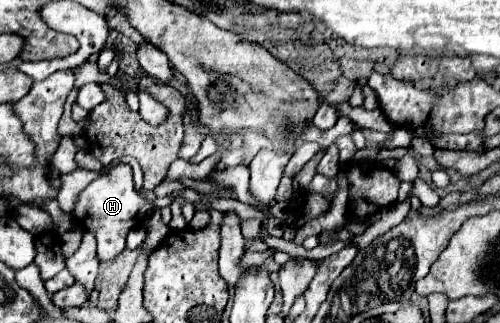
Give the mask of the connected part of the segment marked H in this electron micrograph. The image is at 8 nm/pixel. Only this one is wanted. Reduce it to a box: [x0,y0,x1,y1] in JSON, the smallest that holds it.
[73,164,153,262]

